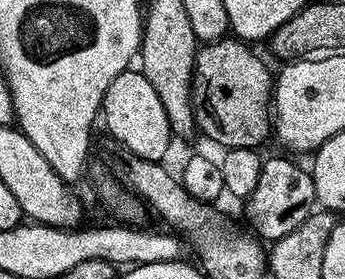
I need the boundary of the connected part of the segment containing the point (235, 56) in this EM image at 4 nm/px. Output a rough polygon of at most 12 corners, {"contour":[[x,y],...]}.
{"contour":[[239,38],[196,53],[196,127],[221,149],[272,134],[274,76]]}

